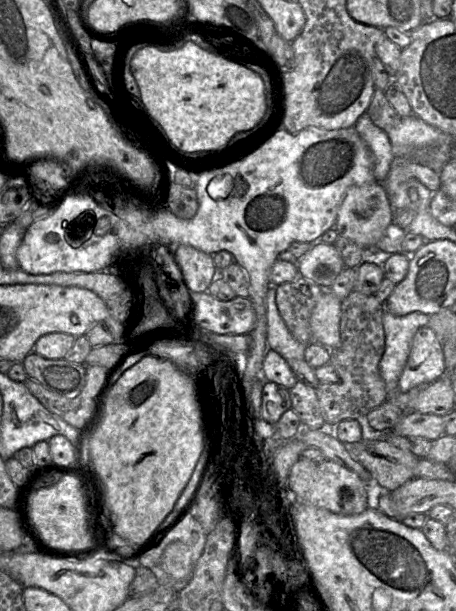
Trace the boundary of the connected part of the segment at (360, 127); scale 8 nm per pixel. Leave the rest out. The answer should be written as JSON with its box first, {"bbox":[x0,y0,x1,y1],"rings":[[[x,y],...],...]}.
{"bbox":[353,112,395,183],"rings":[[[366,112],[358,118],[353,127],[373,156],[373,174],[376,181],[383,183],[395,157],[387,133],[377,127]]]}

